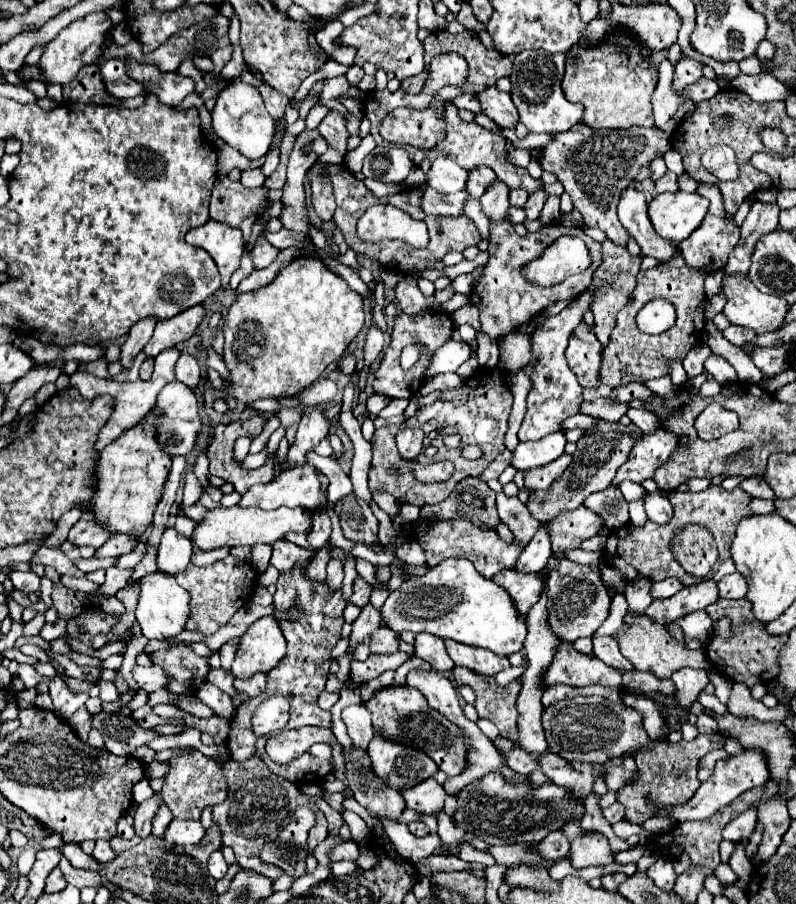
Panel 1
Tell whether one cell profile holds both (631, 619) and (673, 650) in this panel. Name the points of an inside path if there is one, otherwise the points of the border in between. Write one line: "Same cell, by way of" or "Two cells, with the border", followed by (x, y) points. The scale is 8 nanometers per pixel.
Same cell, by way of (662, 646)

